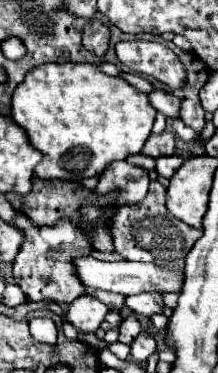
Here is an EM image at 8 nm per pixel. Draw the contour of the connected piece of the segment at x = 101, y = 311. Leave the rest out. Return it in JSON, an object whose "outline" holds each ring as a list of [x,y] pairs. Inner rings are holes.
{"outline":[[[79,296],[67,308],[67,320],[81,332],[95,332],[105,320],[109,306],[93,296]]]}

